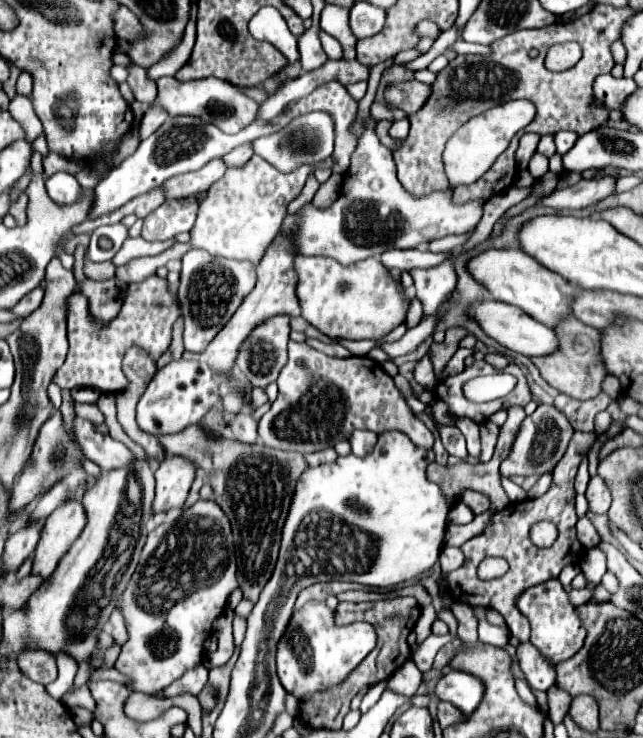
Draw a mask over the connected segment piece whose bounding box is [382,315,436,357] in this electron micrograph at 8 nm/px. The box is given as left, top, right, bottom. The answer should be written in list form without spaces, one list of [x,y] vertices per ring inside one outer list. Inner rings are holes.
[[[430,315],[426,319],[420,321],[420,325],[416,325],[414,329],[406,331],[406,335],[396,341],[396,343],[386,343],[382,349],[390,355],[390,357],[400,357],[400,355],[406,355],[410,351],[414,351],[432,331],[434,331],[434,323],[436,323],[436,315]]]

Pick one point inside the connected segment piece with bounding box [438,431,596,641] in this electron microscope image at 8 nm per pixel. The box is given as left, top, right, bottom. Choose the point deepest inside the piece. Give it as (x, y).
(507, 535)

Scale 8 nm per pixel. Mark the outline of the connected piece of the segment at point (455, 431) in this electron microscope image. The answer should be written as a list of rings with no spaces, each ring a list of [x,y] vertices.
[[[436,424],[436,429],[440,433],[440,439],[442,439],[442,445],[446,447],[446,451],[458,459],[466,459],[468,457],[468,451],[466,451],[466,439],[464,435],[460,433],[458,427],[454,425],[441,425]]]

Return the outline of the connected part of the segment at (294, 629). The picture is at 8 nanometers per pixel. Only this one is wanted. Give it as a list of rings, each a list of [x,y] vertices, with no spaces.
[[[308,603],[300,611],[294,611],[286,635],[278,643],[278,677],[284,689],[298,699],[342,683],[346,675],[358,667],[358,663],[374,649],[376,631],[370,623],[352,623],[338,627],[334,623],[334,611],[324,603]]]

